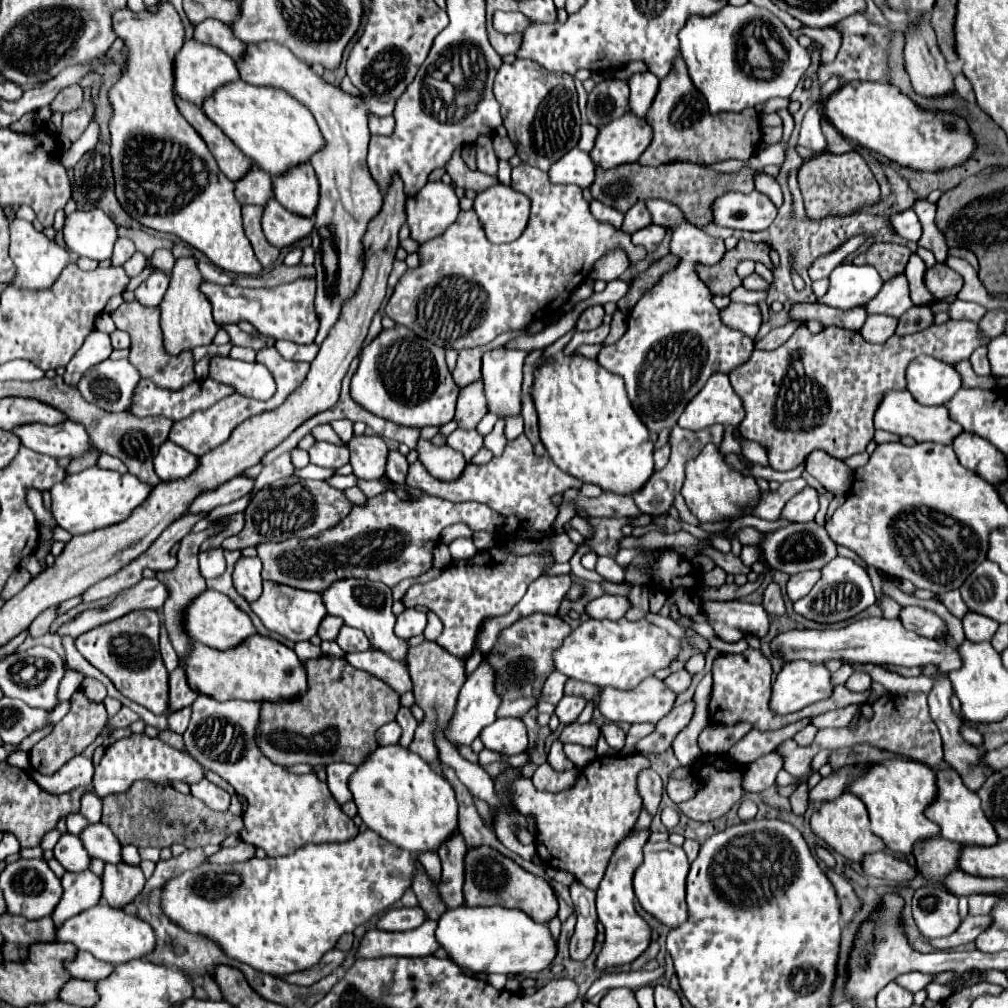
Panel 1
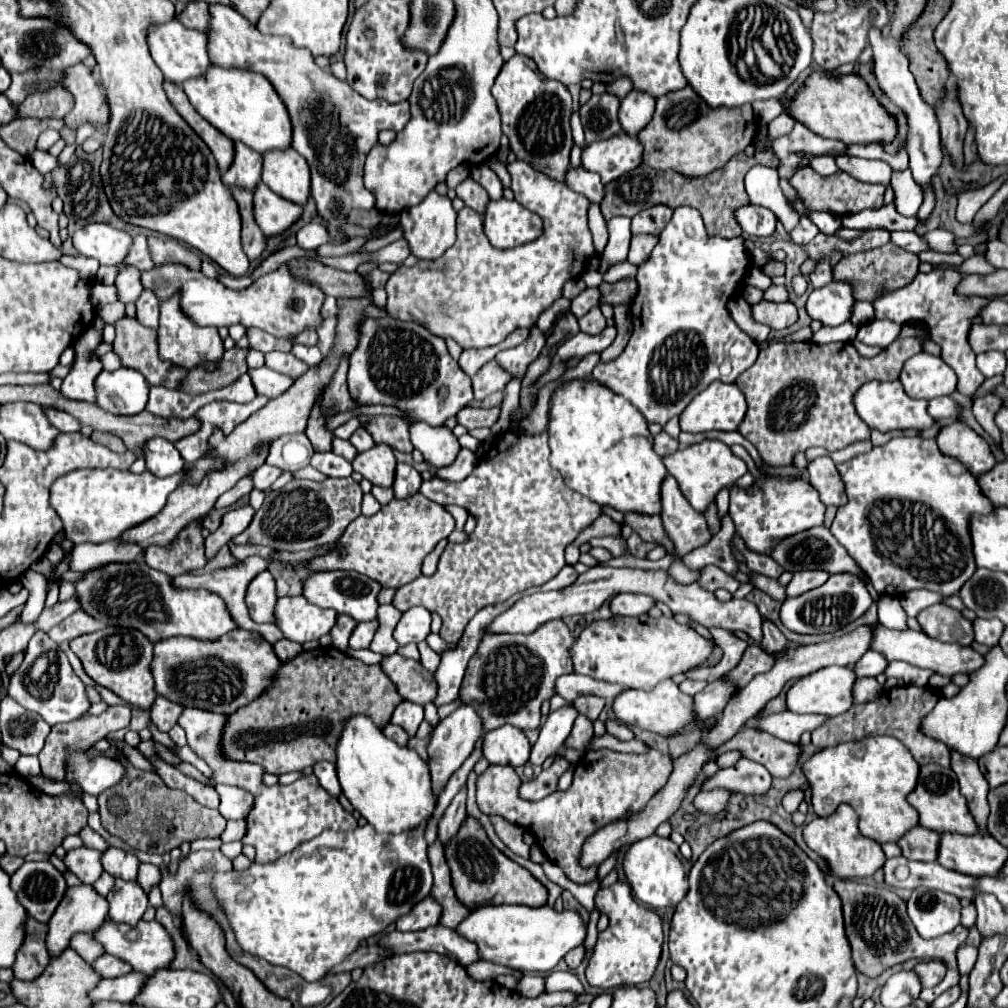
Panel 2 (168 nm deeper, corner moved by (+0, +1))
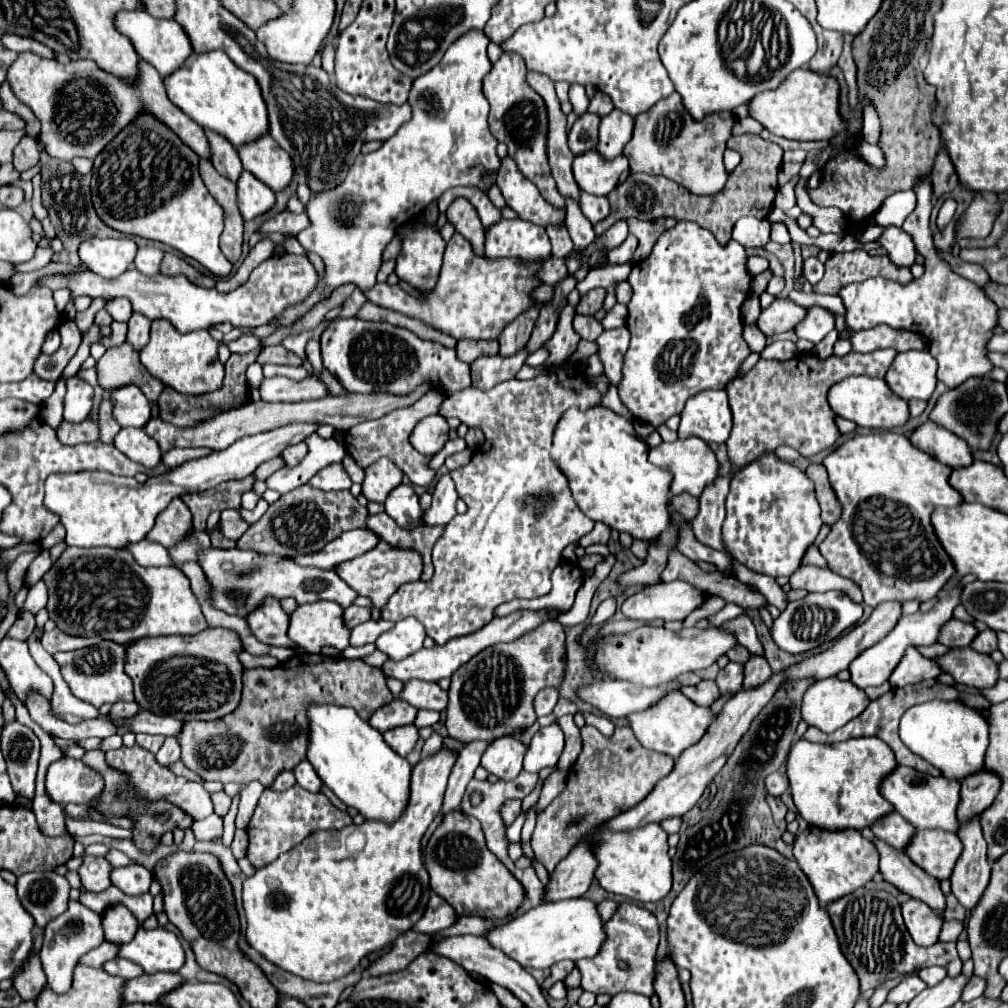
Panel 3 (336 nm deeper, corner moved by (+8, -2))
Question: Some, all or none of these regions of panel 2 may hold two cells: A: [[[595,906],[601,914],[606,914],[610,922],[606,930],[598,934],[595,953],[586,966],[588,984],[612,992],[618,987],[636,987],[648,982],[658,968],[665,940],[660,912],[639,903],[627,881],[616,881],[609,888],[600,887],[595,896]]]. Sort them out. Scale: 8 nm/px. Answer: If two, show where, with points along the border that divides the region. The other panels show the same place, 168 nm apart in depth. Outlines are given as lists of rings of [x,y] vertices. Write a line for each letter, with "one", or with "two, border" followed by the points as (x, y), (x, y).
A: one

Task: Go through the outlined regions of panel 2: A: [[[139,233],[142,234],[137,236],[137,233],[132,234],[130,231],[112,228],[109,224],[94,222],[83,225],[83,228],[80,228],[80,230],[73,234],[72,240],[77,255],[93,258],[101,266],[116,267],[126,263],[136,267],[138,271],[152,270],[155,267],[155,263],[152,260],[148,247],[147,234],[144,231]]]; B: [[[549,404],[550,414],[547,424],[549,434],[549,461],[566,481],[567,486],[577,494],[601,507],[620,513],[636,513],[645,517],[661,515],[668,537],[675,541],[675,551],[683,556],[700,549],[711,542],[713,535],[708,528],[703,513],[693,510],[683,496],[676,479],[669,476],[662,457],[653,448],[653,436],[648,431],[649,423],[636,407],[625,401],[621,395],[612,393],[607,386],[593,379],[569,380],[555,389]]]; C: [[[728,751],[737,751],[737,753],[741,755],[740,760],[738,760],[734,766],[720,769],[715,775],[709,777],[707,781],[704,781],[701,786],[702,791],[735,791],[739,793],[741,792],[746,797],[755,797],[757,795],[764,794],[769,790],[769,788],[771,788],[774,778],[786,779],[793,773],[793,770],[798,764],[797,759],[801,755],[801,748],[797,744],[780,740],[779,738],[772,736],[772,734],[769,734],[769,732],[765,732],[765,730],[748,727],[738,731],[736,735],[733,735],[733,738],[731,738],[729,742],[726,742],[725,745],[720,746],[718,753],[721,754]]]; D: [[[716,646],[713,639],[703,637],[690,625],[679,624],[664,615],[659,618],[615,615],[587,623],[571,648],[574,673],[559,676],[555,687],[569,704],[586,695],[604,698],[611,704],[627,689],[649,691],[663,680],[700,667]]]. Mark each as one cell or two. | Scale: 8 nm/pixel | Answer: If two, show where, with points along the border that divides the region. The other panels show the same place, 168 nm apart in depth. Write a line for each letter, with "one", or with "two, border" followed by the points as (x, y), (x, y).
A: two, border (133, 234), (129, 251), (124, 260), (125, 262)
B: two, border (669, 476), (660, 486), (661, 514)
C: two, border (741, 757), (758, 761), (773, 778)
D: two, border (574, 673), (584, 673), (589, 677), (611, 683), (619, 683), (627, 688)

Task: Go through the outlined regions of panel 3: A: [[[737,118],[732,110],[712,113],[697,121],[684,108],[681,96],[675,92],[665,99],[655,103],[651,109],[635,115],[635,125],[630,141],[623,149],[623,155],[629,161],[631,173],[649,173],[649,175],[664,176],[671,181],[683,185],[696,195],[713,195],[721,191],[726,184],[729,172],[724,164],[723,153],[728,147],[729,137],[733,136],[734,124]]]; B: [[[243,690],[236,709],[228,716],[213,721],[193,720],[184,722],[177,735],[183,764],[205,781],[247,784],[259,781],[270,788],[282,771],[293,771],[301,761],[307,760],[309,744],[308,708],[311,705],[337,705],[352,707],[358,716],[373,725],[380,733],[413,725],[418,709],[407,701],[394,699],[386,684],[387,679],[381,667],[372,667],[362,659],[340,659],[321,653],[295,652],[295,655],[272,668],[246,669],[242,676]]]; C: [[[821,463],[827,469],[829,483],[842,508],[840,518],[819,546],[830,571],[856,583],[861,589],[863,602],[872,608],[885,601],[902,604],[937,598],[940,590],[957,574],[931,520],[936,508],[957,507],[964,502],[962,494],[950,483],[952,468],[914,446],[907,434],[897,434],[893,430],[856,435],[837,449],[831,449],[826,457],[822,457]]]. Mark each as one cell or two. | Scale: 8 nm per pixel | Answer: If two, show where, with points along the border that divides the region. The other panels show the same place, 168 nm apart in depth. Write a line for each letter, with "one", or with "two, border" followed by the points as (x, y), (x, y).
A: one
B: two, border (394, 699), (381, 706), (367, 721)
C: one

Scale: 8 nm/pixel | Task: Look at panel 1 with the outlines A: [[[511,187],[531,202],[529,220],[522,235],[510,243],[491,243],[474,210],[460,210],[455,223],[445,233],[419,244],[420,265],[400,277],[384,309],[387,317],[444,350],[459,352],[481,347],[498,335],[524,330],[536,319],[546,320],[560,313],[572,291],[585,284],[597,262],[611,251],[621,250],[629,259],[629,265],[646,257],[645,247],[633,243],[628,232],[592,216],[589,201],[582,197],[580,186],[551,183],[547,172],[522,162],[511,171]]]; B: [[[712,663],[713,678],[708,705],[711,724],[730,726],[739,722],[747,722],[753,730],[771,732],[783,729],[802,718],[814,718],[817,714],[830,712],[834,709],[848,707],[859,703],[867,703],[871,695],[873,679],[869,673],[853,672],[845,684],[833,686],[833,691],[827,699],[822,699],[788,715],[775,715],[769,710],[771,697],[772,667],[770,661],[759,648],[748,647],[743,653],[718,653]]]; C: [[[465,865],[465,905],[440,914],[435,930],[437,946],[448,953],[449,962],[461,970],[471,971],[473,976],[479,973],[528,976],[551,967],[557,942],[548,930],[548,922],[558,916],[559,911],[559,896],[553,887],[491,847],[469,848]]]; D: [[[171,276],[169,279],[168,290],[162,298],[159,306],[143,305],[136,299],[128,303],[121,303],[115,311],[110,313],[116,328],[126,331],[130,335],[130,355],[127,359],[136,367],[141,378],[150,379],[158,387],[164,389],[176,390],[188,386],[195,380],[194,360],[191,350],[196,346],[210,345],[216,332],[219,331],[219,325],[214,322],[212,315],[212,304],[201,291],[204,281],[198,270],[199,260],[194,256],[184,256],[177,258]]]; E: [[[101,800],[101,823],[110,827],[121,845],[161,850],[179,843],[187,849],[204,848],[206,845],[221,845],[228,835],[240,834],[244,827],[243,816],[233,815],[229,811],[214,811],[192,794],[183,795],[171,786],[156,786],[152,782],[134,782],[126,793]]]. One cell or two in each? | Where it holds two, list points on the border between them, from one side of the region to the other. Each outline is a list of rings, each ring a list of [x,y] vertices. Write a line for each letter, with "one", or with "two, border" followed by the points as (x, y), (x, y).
A: one
B: two, border (845, 684), (849, 690), (857, 693), (870, 690)
C: two, border (465, 904), (517, 908), (536, 922), (547, 924)
D: two, border (159, 306), (159, 323), (164, 348), (172, 354), (177, 354), (184, 349), (190, 350)
E: one

